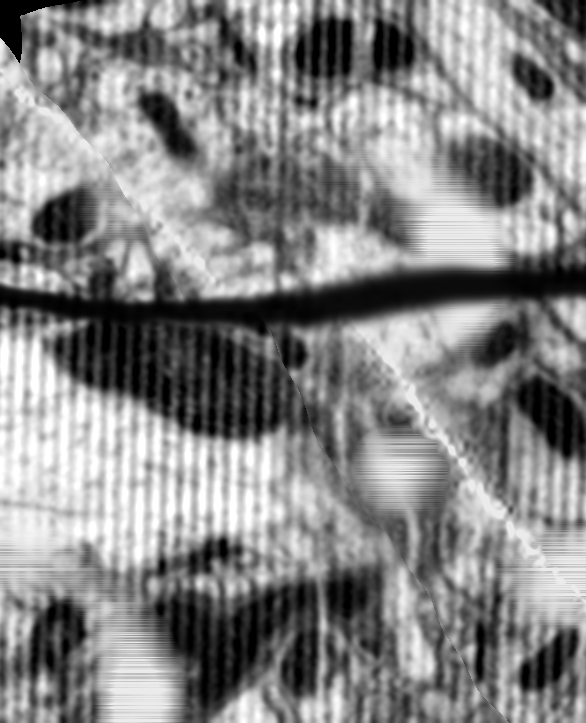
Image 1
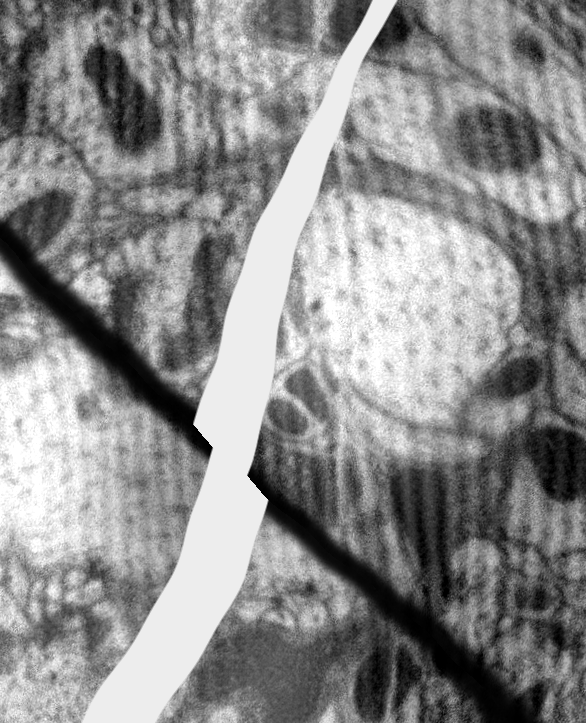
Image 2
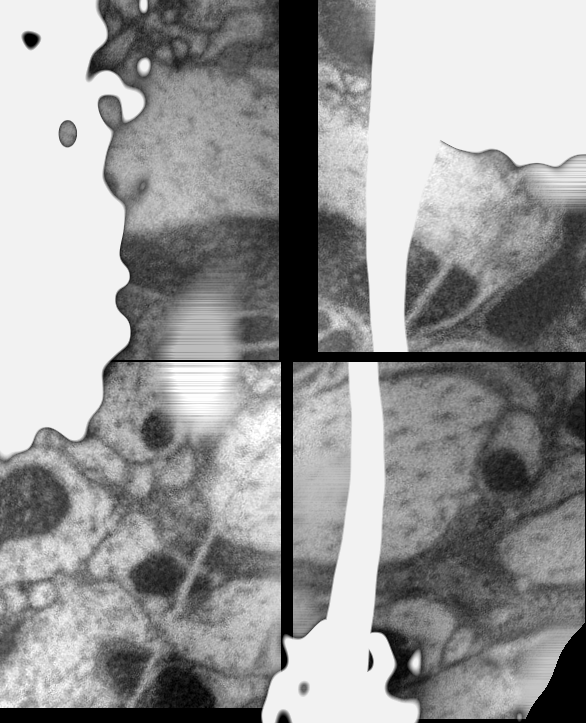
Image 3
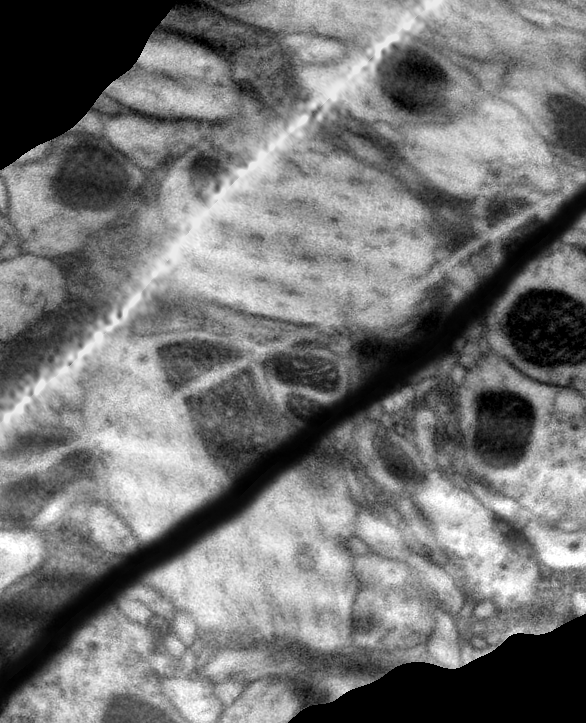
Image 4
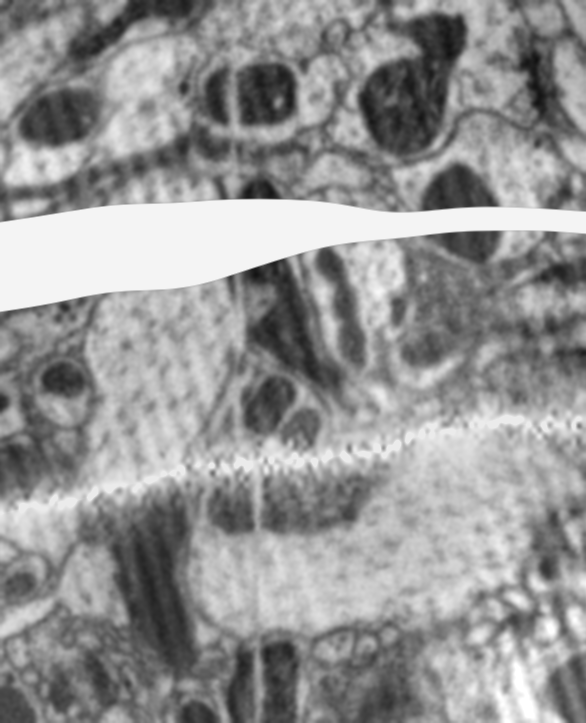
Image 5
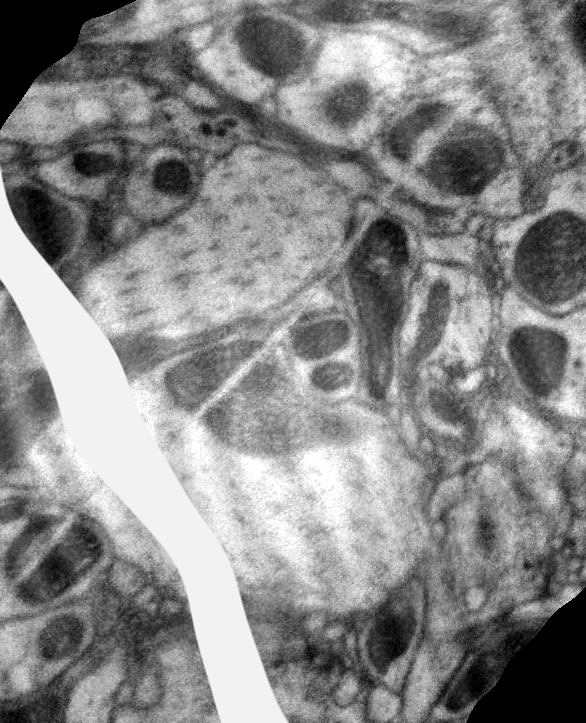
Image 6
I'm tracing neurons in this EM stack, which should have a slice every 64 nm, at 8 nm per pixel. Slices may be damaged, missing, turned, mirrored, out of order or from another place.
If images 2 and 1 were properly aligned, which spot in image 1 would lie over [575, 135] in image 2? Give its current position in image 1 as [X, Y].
[574, 175]

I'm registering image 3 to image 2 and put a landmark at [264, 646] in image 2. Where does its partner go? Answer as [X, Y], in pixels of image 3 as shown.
[353, 47]

